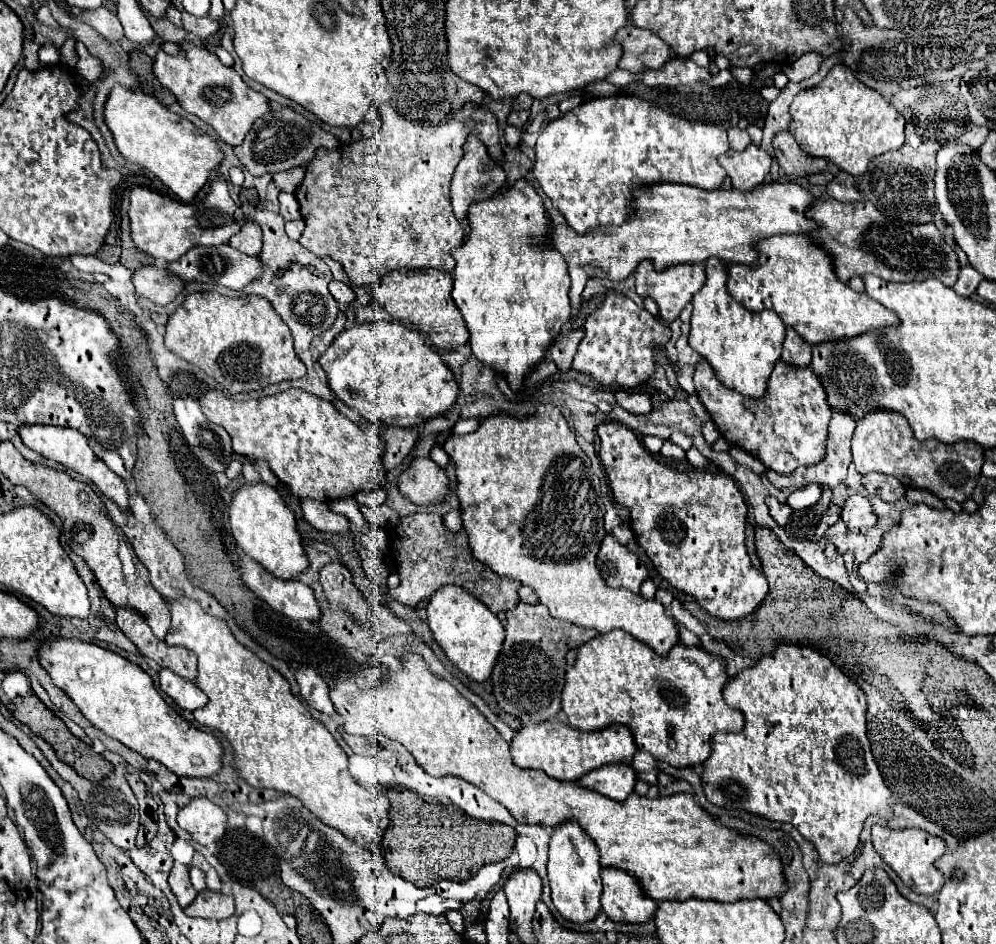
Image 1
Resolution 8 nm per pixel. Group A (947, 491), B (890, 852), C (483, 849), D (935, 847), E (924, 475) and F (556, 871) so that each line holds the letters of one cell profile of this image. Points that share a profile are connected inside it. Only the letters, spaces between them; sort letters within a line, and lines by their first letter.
A E
B D
C
F

